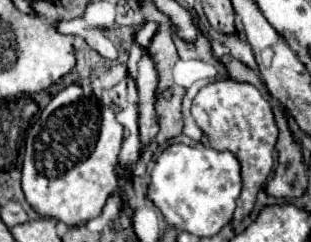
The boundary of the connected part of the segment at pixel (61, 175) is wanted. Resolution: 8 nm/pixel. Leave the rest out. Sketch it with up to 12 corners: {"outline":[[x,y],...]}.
{"outline":[[79,85],[27,135],[23,193],[85,225],[117,187],[123,127]]}

